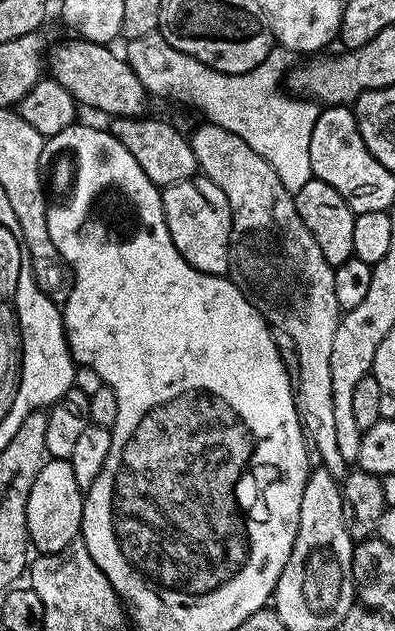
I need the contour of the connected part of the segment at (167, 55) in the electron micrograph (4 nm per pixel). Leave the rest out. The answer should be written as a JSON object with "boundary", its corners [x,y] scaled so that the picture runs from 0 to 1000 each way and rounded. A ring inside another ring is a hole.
{"boundary":[[[370,55],[329,63],[319,70],[316,92],[322,101],[347,116],[362,139],[385,149],[435,151],[443,157],[466,157],[486,163],[504,176],[516,176],[522,187],[544,195],[559,204],[580,204],[580,211],[600,211],[641,242],[661,242],[681,261],[691,261],[691,274],[711,281],[711,293],[732,304],[749,304],[790,284],[787,257],[782,255],[782,217],[792,217],[792,198],[803,198],[813,170],[805,162],[777,154],[749,154],[706,139],[706,130],[719,130],[722,120],[739,111],[739,82],[714,78],[689,78],[681,90],[661,103],[651,103],[638,113],[623,113],[618,119],[572,119],[489,90],[478,84],[458,84],[458,78],[438,78],[428,65],[418,65],[410,55]]]}

